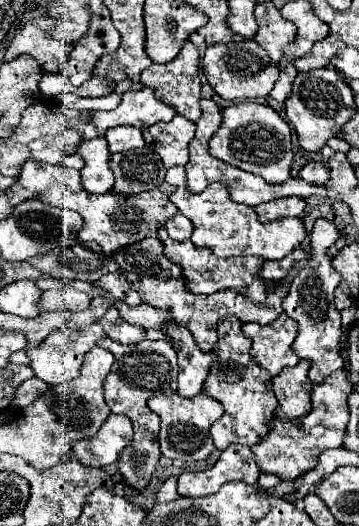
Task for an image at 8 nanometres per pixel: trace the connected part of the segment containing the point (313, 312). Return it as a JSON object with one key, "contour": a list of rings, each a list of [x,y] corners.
{"contour":[[[327,220],[315,222],[315,230],[311,234],[313,256],[311,256],[309,264],[303,266],[301,272],[293,278],[293,282],[289,286],[289,294],[283,300],[283,312],[299,324],[299,334],[293,342],[293,350],[299,358],[311,360],[309,380],[313,384],[321,384],[335,370],[343,368],[343,358],[339,356],[339,350],[337,350],[337,344],[341,338],[341,316],[333,302],[333,290],[337,288],[341,276],[331,268],[331,258],[327,256],[329,246],[333,246],[339,238],[341,236],[331,222],[327,222]]]}

